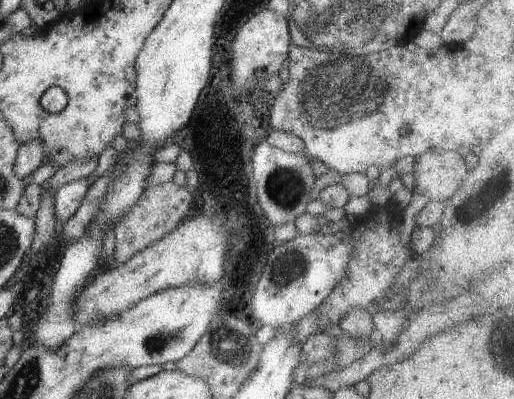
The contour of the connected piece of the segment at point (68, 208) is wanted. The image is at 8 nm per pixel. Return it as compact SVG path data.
M82 178L63 185L55 193L53 198L54 216L62 227L68 222L69 218L76 214L88 187L86 178Z

